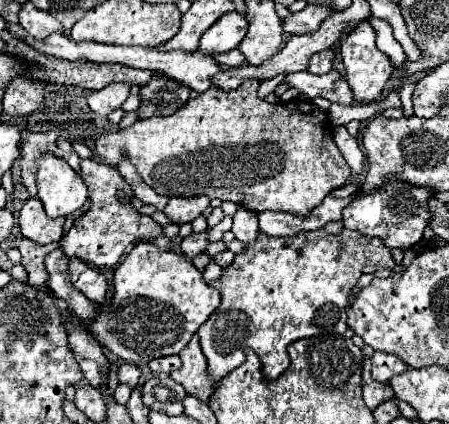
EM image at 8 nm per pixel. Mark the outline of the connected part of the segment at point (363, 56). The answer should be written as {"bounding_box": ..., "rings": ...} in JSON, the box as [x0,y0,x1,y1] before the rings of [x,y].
{"bounding_box":[341,21,393,103],"rings":[[[361,21],[343,41],[341,41],[341,57],[343,57],[343,65],[345,65],[345,79],[349,83],[349,87],[355,93],[355,99],[359,103],[371,103],[379,97],[381,89],[385,87],[385,83],[389,81],[391,73],[393,73],[393,65],[387,59],[387,55],[383,55],[377,47],[375,47],[375,31],[371,27],[369,21]]]}

